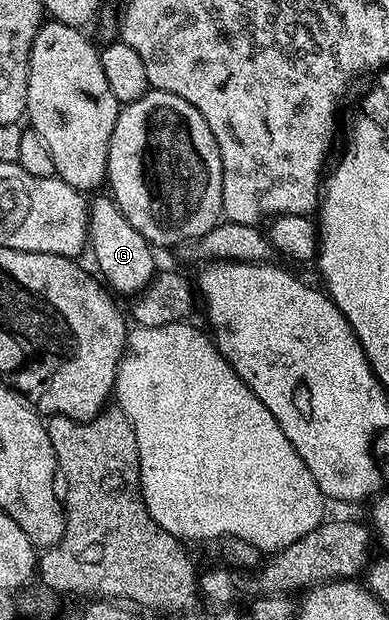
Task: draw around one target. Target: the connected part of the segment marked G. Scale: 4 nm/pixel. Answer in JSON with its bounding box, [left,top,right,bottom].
[89,197,158,296]

